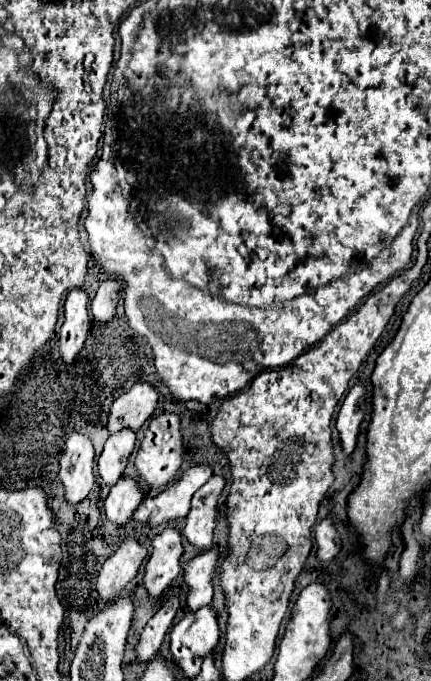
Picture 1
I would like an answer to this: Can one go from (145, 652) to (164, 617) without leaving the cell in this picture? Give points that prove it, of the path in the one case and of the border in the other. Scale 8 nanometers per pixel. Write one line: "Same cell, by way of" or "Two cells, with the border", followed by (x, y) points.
Same cell, by way of (152, 639)

